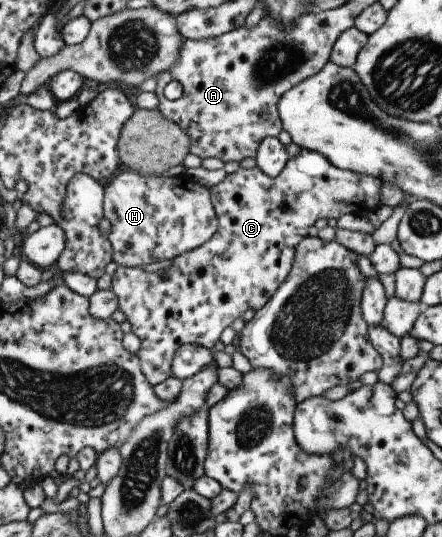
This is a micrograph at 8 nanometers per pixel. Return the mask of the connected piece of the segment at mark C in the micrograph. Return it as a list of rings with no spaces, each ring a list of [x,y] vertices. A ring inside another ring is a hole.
[[[301,149],[274,177],[266,176],[256,166],[249,170],[239,168],[209,188],[210,204],[217,217],[216,232],[198,248],[170,259],[165,279],[156,271],[148,273],[142,267],[118,265],[111,276],[112,292],[116,295],[120,312],[130,324],[130,332],[140,340],[136,356],[140,372],[148,384],[154,386],[170,377],[170,360],[179,346],[196,344],[211,350],[232,320],[248,309],[257,311],[262,308],[288,276],[294,246],[307,236],[308,228],[318,218],[337,220],[344,213],[360,215],[373,211],[380,204],[380,186],[381,182],[372,176],[338,169],[318,152]],[[280,204],[284,204],[284,210],[278,209]]]

